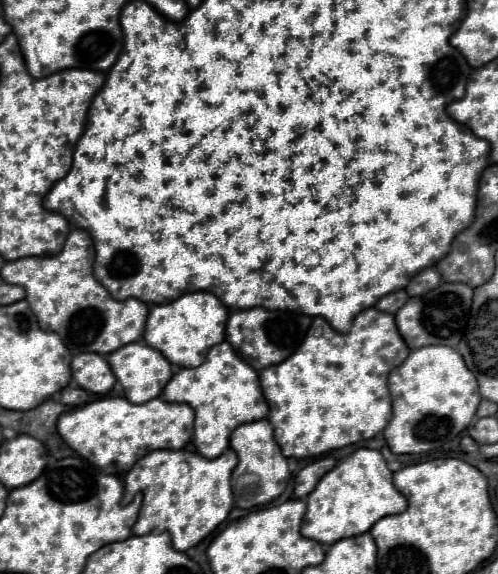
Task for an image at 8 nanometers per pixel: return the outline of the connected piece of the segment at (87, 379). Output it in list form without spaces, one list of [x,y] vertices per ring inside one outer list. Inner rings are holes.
[[[79,353],[73,357],[71,375],[81,389],[97,395],[107,395],[115,385],[115,375],[111,373],[109,363],[97,353]]]

